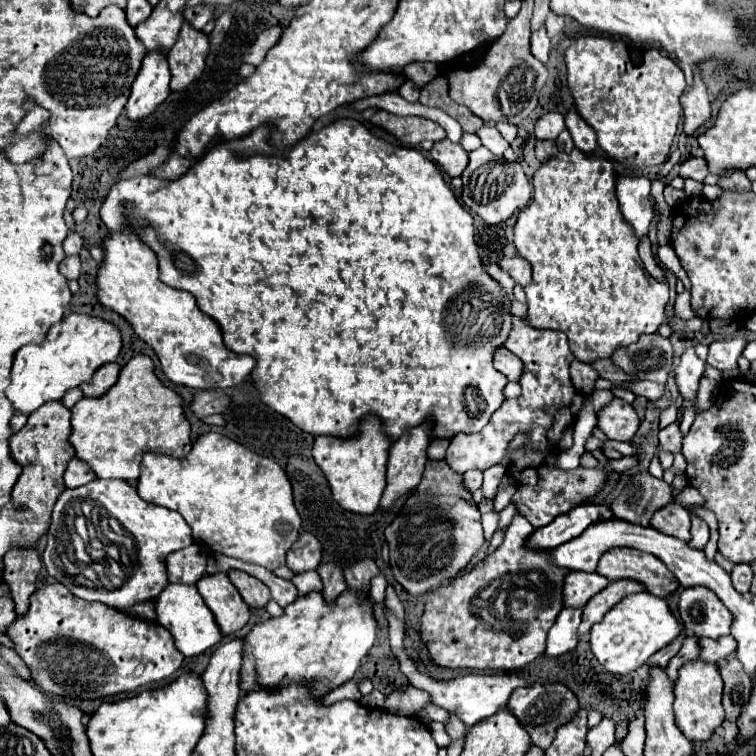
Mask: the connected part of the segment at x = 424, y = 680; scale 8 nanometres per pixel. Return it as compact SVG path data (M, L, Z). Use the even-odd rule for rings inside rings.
M398 656L398 664L400 664L400 670L404 672L404 676L408 678L410 686L430 692L432 694L432 704L438 704L438 706L442 706L446 710L456 712L462 718L462 722L466 724L466 728L474 726L476 722L492 716L496 710L504 708L508 698L510 698L510 694L516 688L530 686L524 678L520 678L520 676L506 676L506 674L468 674L468 676L458 676L458 678L448 680L448 682L438 682L438 680L428 678L424 672L416 670L416 664L408 656L406 658Z

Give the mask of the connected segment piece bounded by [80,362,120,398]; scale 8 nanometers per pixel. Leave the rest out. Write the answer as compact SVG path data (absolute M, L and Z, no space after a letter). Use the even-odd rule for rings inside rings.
M116 362L104 364L102 368L98 368L94 372L92 382L90 384L82 384L80 390L84 392L86 398L98 398L98 396L102 396L102 392L108 392L108 388L116 384L118 372L120 372L120 366Z

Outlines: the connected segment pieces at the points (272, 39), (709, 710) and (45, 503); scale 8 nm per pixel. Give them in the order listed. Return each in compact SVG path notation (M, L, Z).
M280 26L264 30L264 32L262 32L254 42L252 42L252 46L248 48L248 52L244 54L244 62L246 62L246 64L252 64L252 66L262 64L266 52L268 52L276 42L278 42L280 34L282 34L282 28L280 28Z
M702 660L688 662L680 668L680 676L674 684L674 714L676 726L682 730L688 740L706 742L714 734L714 730L724 722L724 708L722 708L722 678L718 674L716 664L706 664Z
M48 402L40 406L36 412L28 416L26 426L10 436L10 456L22 466L22 474L18 476L10 502L2 508L2 514L10 522L10 548L28 550L38 544L38 540L48 532L52 506L58 500L60 492L64 492L64 470L68 462L74 458L70 438L70 410L62 406L62 402Z

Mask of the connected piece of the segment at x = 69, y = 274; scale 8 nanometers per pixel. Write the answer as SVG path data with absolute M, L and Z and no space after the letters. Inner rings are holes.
M66 256L60 262L60 272L68 278L68 280L76 280L80 276L80 256Z

